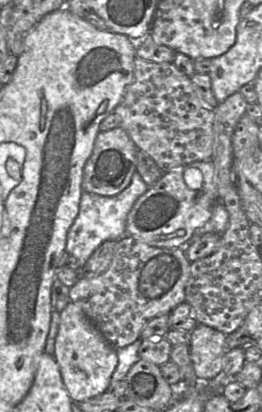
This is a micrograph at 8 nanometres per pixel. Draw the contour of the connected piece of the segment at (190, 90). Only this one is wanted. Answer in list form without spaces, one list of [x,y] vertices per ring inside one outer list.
[[[136,55],[133,81],[114,112],[120,118],[120,126],[127,132],[137,149],[153,159],[163,173],[193,162],[211,159],[214,109],[204,104],[191,78],[179,71],[173,63],[154,63]]]

